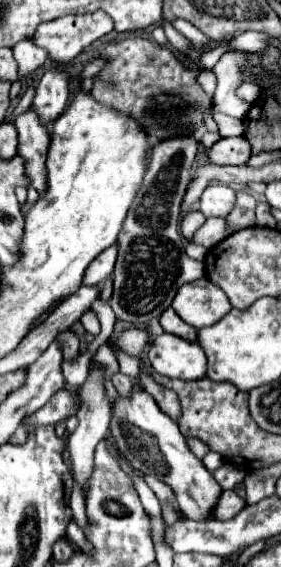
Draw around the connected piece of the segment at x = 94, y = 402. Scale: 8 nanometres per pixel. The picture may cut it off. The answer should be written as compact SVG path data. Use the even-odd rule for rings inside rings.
M91 369L81 393L79 393L83 407L77 413L79 425L77 429L71 433L67 449L69 449L69 461L71 461L71 469L73 469L73 479L75 483L81 487L81 493L85 495L85 491L89 489L89 473L93 473L93 451L97 447L97 443L101 439L105 439L107 431L109 431L109 423L111 423L111 409L109 409L109 401L105 397L105 389L103 389L103 373L101 369Z

